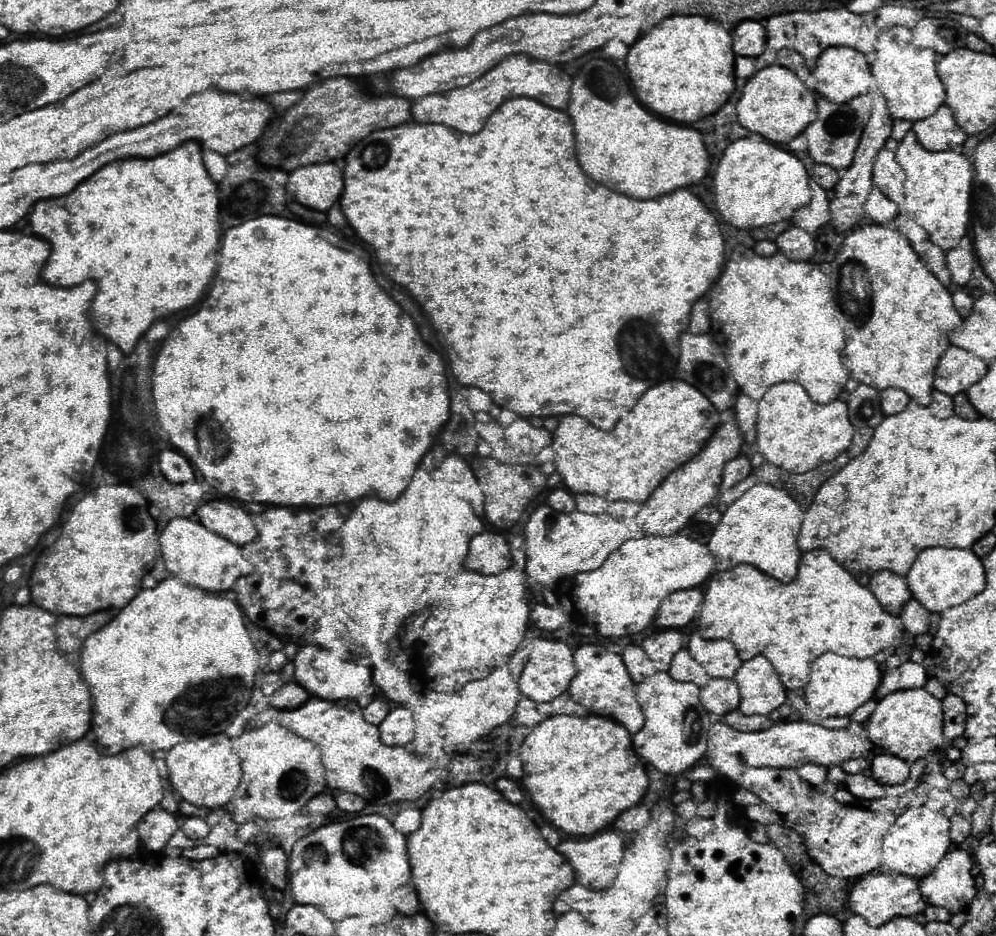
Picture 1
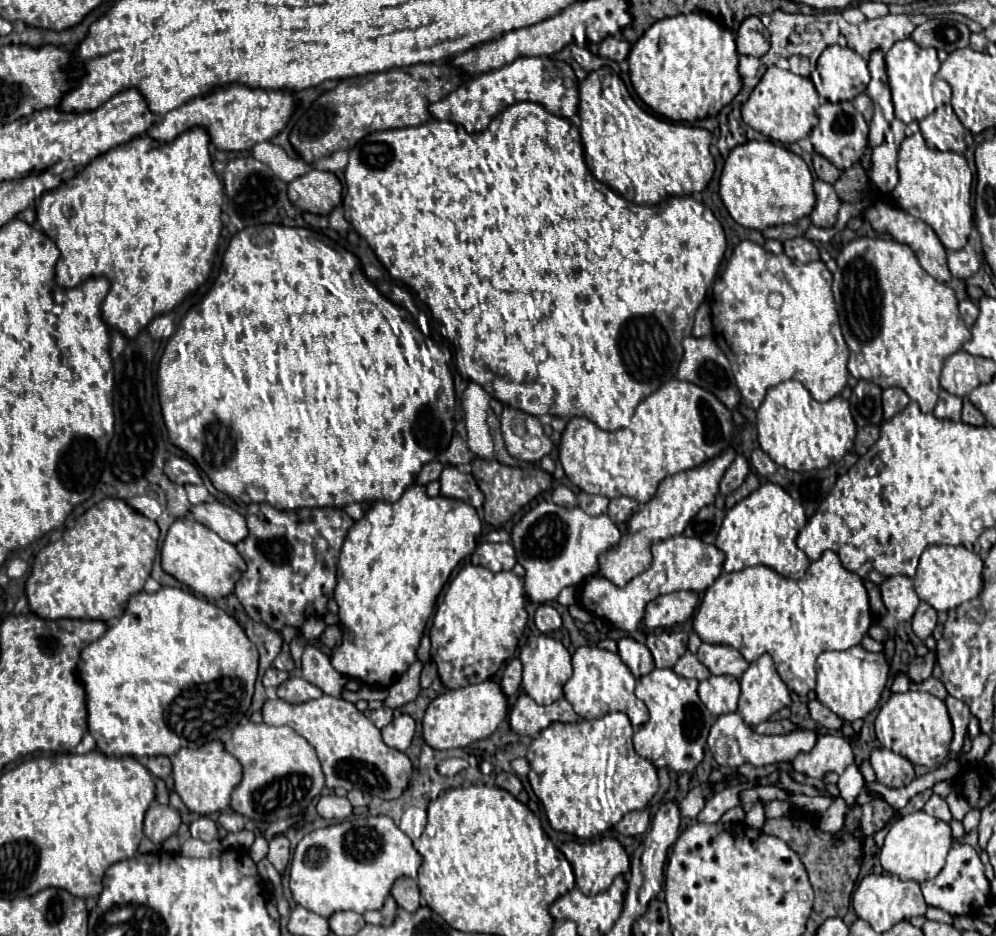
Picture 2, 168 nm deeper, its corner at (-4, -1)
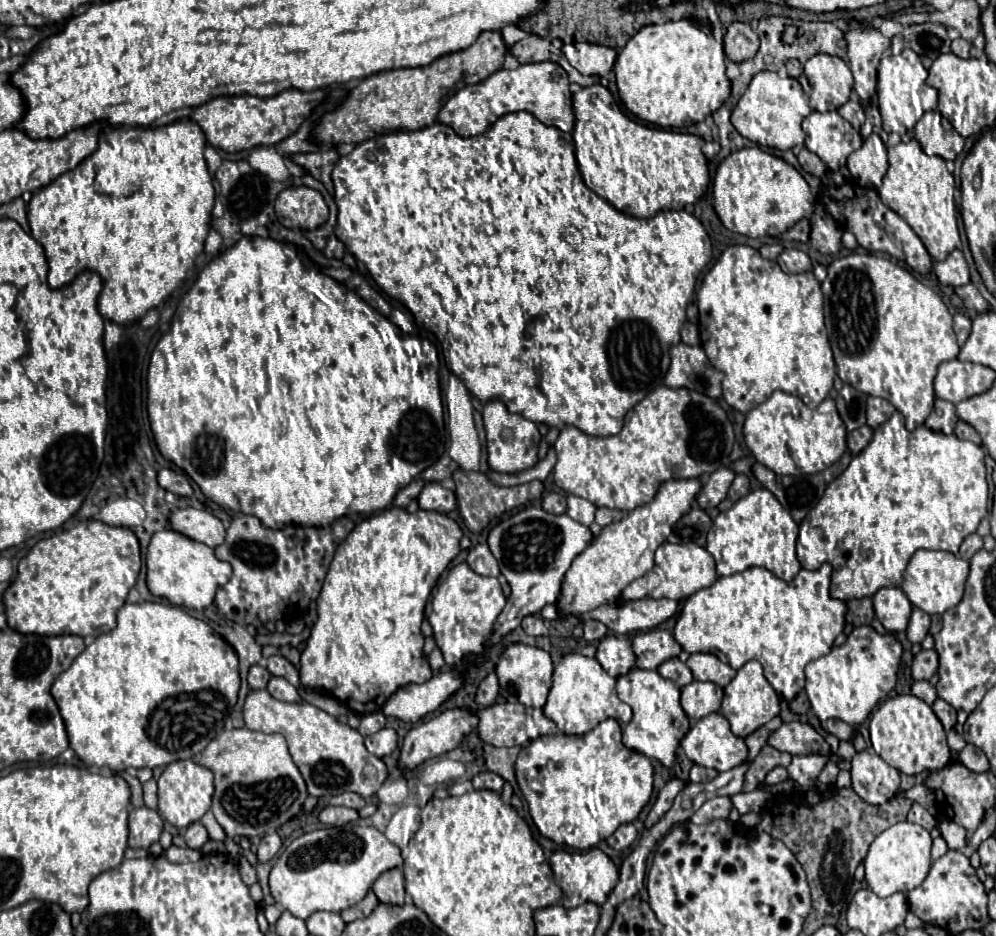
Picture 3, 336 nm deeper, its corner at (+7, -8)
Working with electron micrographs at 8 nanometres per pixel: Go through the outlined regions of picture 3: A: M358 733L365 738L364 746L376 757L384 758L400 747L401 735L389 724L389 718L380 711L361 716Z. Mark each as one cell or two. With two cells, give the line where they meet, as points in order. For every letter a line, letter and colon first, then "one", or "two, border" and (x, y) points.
A: two, border (388, 724), (376, 732), (365, 738)

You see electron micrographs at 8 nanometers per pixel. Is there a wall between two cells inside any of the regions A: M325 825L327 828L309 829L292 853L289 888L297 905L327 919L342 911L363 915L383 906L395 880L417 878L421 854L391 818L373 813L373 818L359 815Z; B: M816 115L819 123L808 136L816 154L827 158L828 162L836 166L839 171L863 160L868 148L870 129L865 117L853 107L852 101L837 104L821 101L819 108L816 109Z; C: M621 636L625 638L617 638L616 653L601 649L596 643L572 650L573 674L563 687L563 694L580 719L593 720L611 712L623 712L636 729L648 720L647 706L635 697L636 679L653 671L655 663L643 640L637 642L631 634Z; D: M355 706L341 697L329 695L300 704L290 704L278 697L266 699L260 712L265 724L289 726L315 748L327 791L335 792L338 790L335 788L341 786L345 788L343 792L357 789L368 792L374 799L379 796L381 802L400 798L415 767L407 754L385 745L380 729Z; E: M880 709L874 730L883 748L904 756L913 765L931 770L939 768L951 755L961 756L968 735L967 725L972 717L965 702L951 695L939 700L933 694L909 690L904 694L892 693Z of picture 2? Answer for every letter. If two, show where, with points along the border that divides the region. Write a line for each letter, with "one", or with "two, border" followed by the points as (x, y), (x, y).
A: one
B: one
C: two, border (615, 653), (626, 666), (636, 678)
D: one
E: two, border (944, 700), (944, 706), (948, 711), (953, 730), (949, 744), (949, 752), (951, 754)

